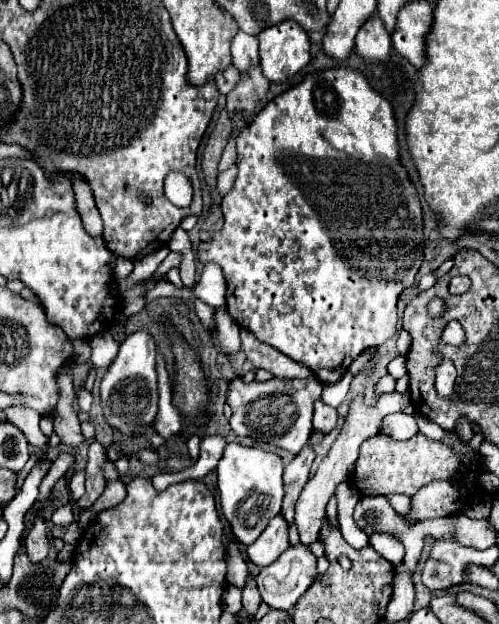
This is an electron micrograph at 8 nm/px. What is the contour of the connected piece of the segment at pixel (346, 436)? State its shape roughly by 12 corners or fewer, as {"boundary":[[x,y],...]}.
{"boundary":[[410,392],[351,403],[343,429],[295,505],[301,543],[315,543],[327,501],[349,481],[359,445]]}

